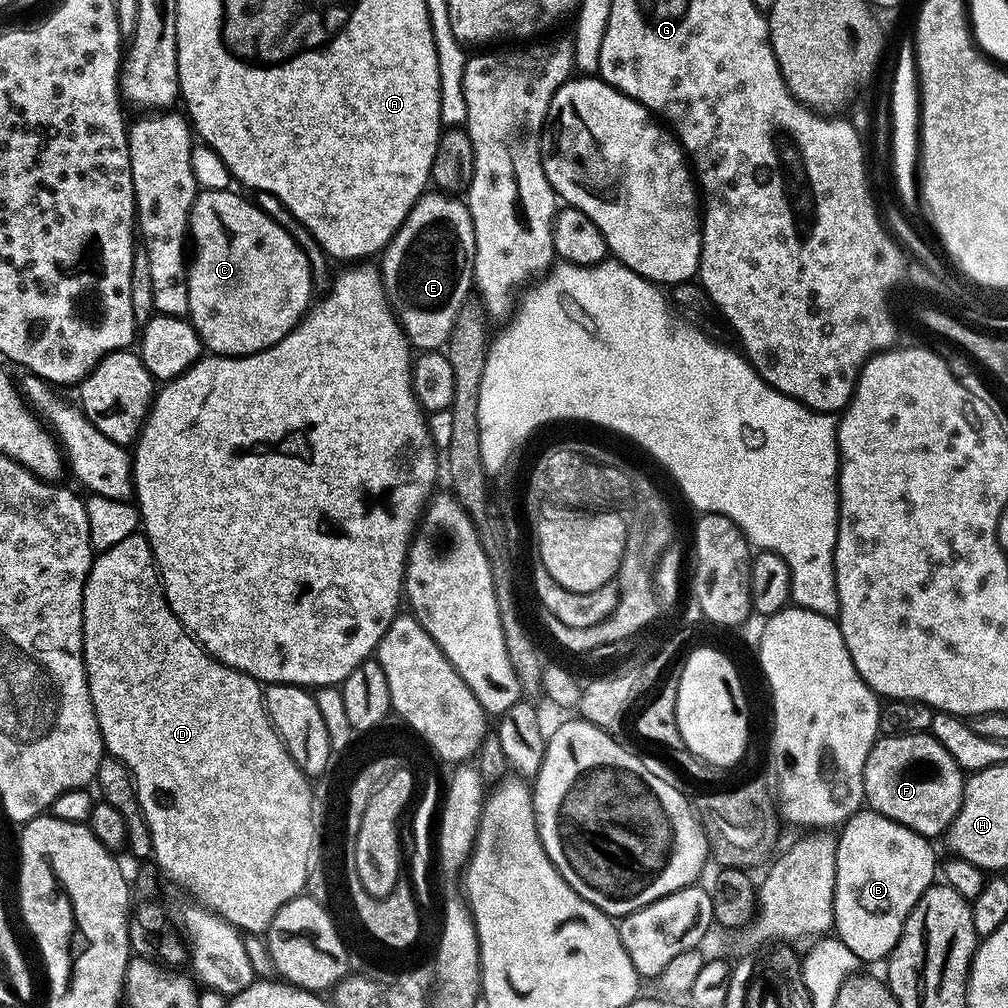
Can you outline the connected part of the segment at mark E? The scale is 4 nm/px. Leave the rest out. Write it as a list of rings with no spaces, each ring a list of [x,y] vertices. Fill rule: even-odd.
[[[439,190],[425,191],[420,201],[410,210],[396,236],[382,253],[384,289],[388,305],[396,313],[396,321],[402,326],[408,343],[413,349],[434,352],[443,349],[451,338],[455,319],[474,288],[474,222],[463,199]]]

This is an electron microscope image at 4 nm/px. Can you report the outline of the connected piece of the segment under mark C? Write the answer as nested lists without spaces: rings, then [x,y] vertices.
[[[208,188],[197,191],[196,201],[192,204],[192,215],[188,218],[190,229],[190,240],[196,243],[196,253],[191,253],[188,264],[188,293],[190,294],[190,306],[188,307],[187,319],[191,320],[196,333],[200,335],[200,343],[209,353],[217,356],[249,356],[255,352],[266,350],[274,346],[286,334],[290,334],[292,329],[304,319],[313,303],[312,296],[312,264],[308,261],[308,256],[304,253],[304,248],[279,224],[276,220],[271,220],[262,209],[256,204],[251,204],[244,196],[239,196],[236,192],[231,192],[228,188]]]

